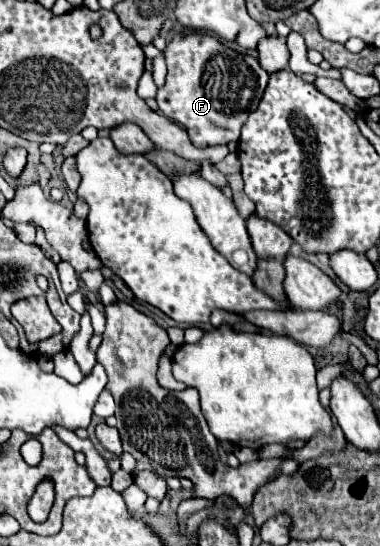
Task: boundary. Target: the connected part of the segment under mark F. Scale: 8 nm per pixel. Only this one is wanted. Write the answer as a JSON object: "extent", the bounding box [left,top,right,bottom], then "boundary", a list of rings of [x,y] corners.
{"extent":[153,32,269,146],"boundary":[[[205,32],[175,34],[167,42],[163,54],[153,58],[153,78],[155,84],[161,86],[155,96],[159,110],[169,120],[187,128],[195,146],[215,146],[239,140],[243,122],[257,108],[267,88],[269,74],[259,66],[257,58],[231,50]]]}

